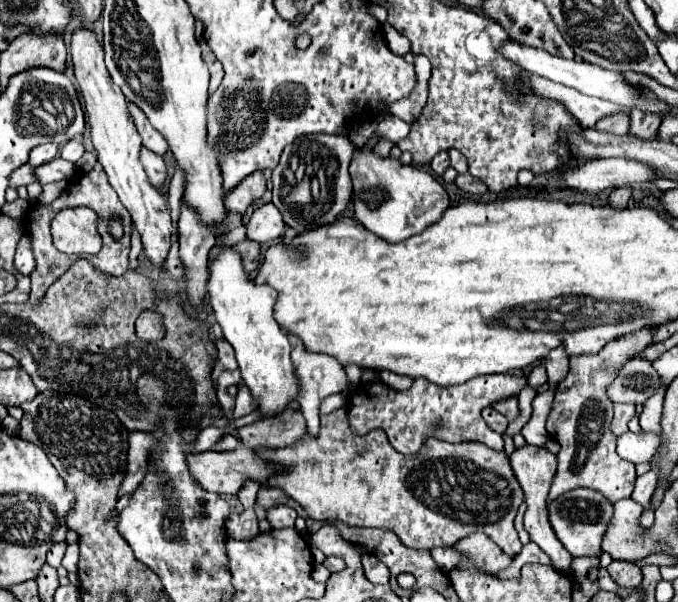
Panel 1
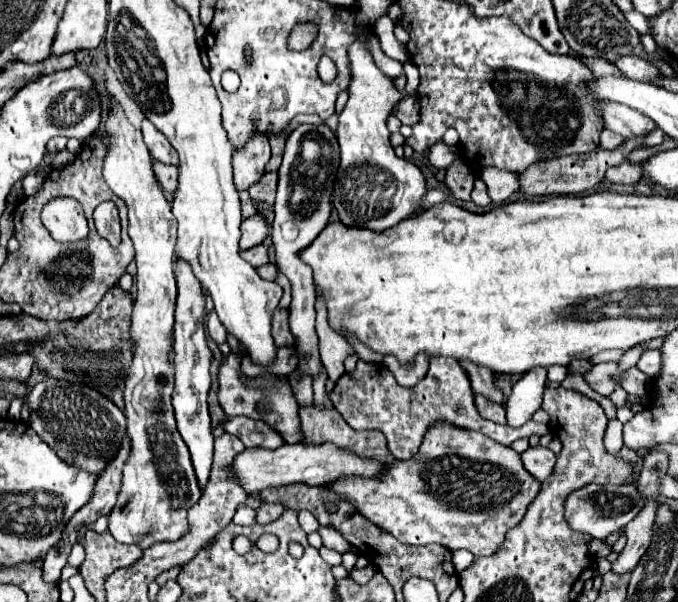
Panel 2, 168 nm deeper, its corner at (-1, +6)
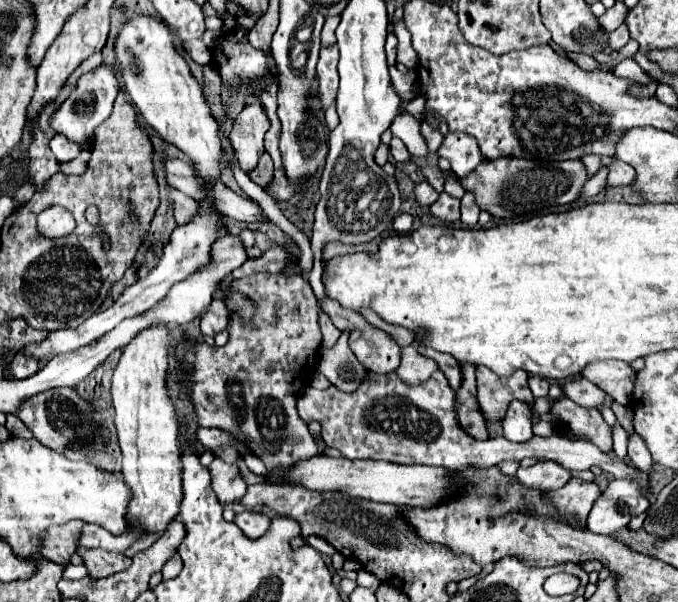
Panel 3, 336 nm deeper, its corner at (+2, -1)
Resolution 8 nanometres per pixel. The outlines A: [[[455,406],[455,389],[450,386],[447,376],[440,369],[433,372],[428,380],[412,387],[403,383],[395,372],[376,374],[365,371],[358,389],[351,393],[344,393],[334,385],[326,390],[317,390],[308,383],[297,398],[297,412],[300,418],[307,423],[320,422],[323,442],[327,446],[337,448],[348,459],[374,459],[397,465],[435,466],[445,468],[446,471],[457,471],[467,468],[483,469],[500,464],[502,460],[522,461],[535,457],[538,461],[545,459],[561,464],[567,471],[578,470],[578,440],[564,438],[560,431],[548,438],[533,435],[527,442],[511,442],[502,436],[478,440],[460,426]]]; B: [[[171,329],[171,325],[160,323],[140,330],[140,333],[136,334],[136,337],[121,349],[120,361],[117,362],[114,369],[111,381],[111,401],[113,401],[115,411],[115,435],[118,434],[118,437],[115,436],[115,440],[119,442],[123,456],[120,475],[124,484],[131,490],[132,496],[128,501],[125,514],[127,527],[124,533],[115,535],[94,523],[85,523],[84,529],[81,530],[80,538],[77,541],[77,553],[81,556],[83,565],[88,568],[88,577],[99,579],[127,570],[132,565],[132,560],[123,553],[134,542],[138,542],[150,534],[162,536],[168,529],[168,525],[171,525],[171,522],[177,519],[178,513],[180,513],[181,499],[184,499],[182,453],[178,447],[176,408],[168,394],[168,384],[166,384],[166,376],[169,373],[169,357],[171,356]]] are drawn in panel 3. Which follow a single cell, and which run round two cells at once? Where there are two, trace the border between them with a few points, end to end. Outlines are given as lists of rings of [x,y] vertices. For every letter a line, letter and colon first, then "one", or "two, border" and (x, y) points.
A: one
B: two, border (78, 548), (94, 548), (99, 546), (108, 551), (122, 553)

